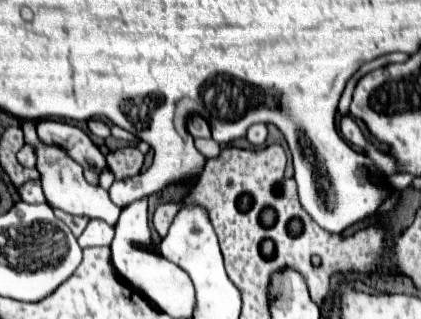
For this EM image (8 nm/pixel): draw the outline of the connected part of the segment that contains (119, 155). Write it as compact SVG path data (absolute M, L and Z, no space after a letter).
M122 147L106 155L106 165L114 173L116 181L138 175L142 163L144 163L144 155L138 151L138 147Z

